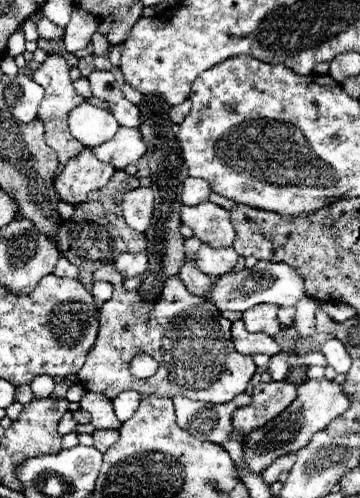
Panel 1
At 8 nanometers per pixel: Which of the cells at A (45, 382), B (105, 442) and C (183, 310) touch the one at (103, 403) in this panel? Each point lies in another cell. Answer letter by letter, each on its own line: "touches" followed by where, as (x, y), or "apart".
A: apart
B: touches (107, 429)
C: touches (100, 394)

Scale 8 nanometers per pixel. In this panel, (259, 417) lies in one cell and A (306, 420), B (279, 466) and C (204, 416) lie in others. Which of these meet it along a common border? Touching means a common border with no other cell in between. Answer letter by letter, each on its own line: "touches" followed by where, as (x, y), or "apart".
A: touches (274, 417)
B: apart
C: touches (233, 414)

